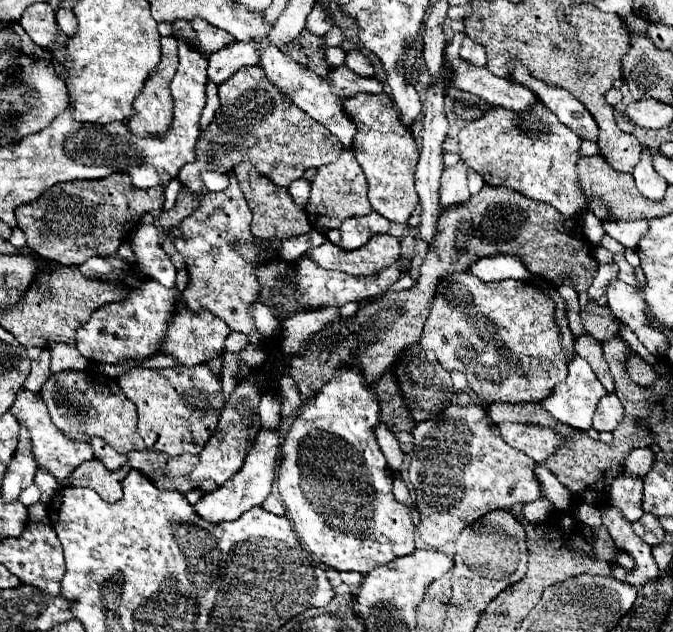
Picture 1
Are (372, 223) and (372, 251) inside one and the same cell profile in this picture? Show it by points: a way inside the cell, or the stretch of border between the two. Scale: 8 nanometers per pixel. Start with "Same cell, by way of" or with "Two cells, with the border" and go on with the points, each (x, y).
Two cells, with the border (338, 244), (343, 250), (356, 250), (370, 242), (370, 239), (375, 237), (375, 234), (388, 234)

